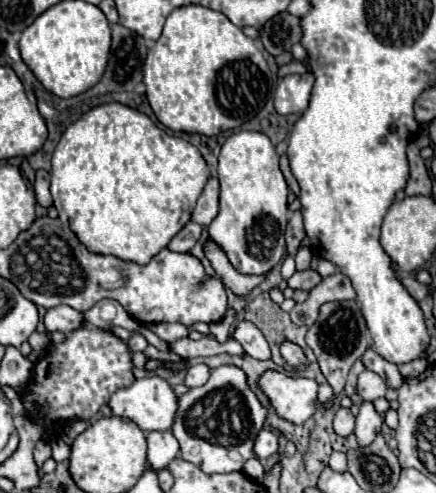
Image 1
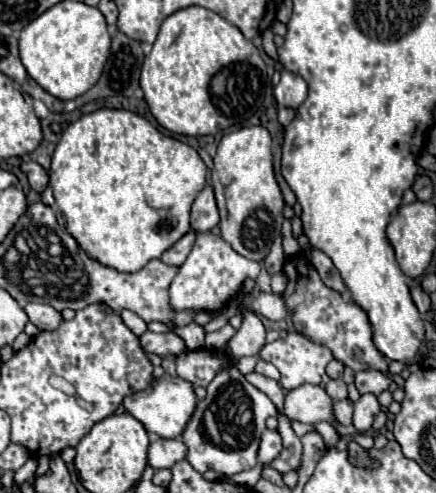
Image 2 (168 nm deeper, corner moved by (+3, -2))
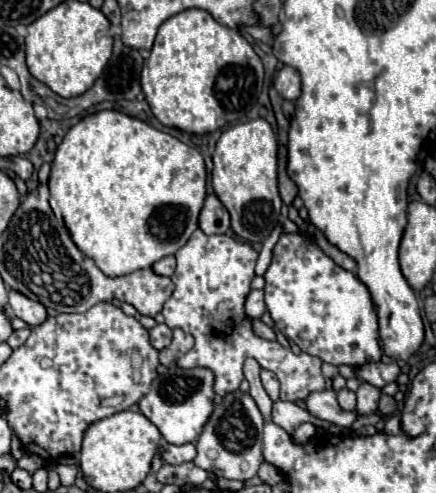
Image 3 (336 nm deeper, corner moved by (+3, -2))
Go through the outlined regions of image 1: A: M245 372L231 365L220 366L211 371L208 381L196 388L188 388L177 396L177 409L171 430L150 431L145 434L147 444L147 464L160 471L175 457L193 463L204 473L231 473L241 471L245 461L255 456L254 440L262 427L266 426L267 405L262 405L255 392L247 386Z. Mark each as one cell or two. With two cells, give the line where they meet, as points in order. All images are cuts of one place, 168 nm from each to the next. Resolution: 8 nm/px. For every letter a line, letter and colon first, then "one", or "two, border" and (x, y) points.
A: two, border (171, 430), (170, 432), (179, 444), (179, 455)

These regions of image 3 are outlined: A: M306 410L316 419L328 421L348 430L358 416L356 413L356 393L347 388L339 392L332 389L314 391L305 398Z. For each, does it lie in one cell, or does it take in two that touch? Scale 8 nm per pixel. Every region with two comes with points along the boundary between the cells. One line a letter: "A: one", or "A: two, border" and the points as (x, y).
A: two, border (337, 392), (336, 401), (338, 404), (347, 411), (355, 411)

